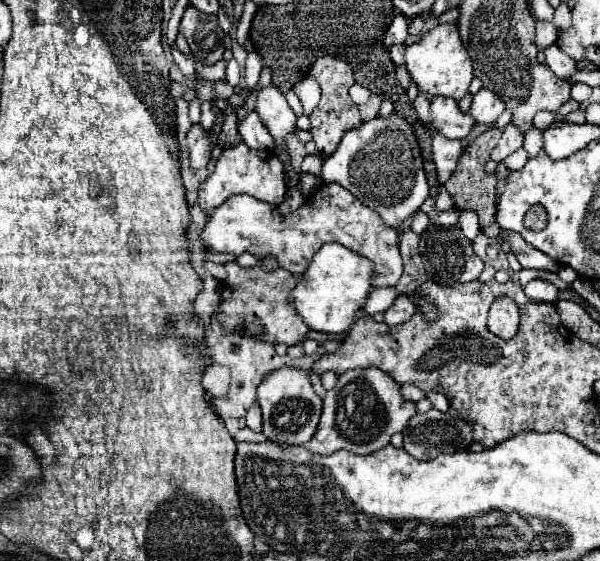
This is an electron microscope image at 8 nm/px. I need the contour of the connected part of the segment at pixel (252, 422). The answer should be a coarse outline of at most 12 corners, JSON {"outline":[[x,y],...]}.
{"outline":[[257,403],[245,415],[249,429],[261,433],[261,409]]}

